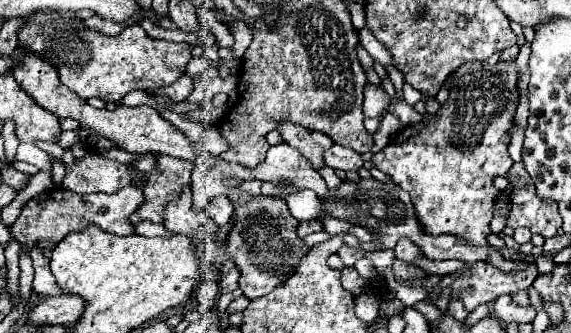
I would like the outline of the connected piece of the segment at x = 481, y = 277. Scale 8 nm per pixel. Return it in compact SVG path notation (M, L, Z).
M482 261L476 263L476 265L468 265L468 267L470 267L470 271L462 271L462 273L454 273L454 275L444 275L440 279L438 287L434 291L430 291L430 301L434 303L444 287L452 287L452 291L454 291L452 299L462 299L464 307L468 311L474 311L478 305L490 303L490 301L494 301L496 297L500 297L504 293L514 293L514 291L520 291L520 289L528 289L534 283L536 275L538 275L534 263L528 263L528 269L526 271L518 271L518 273L504 273L504 271L500 271L500 269L492 267L492 265L486 265Z

